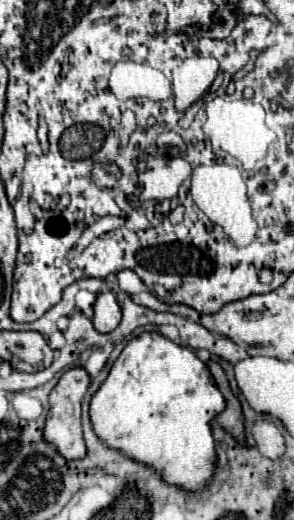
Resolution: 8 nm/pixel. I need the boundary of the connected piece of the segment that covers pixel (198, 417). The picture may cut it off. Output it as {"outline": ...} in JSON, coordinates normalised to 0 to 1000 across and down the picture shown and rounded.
{"outline":[[[517,637],[435,656],[408,687],[388,694],[367,729],[306,771],[306,810],[327,837],[374,860],[415,863],[435,879],[524,898],[558,925],[626,940],[680,940],[728,910],[728,844],[714,810],[769,783],[721,717],[639,667]]]}

